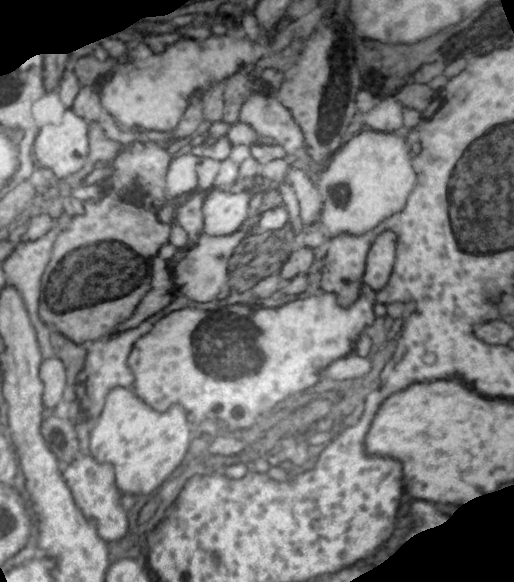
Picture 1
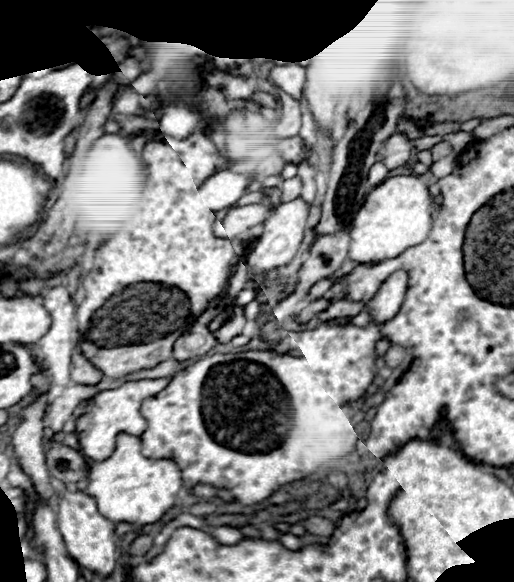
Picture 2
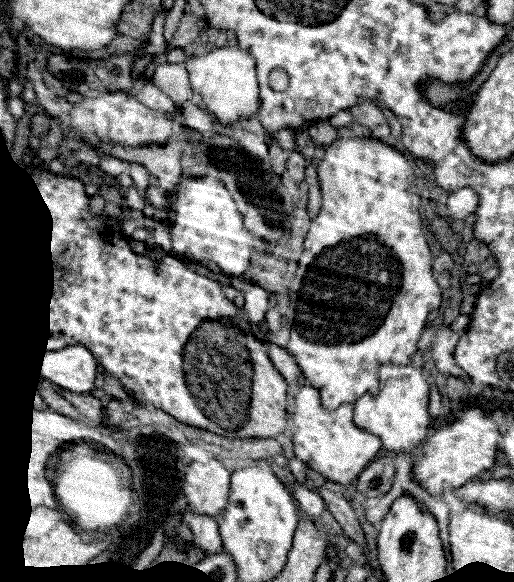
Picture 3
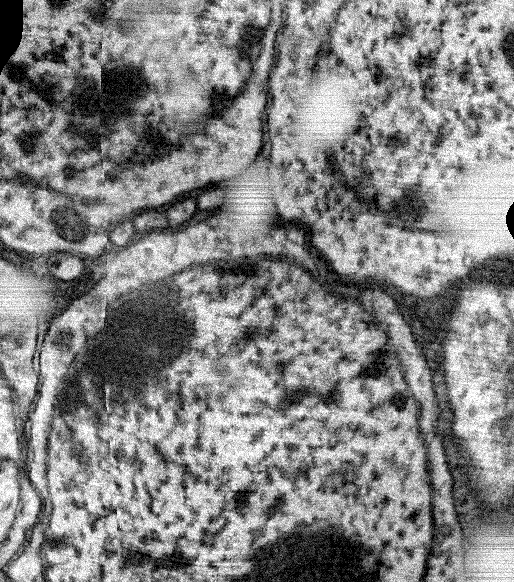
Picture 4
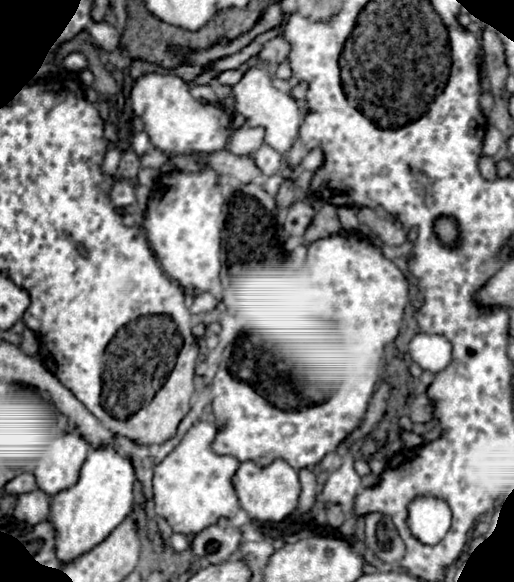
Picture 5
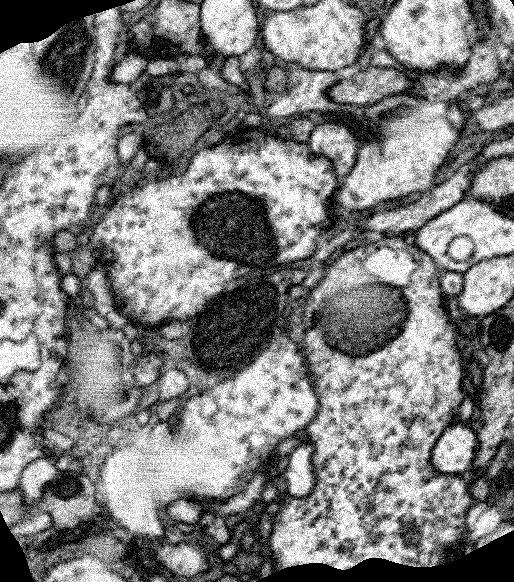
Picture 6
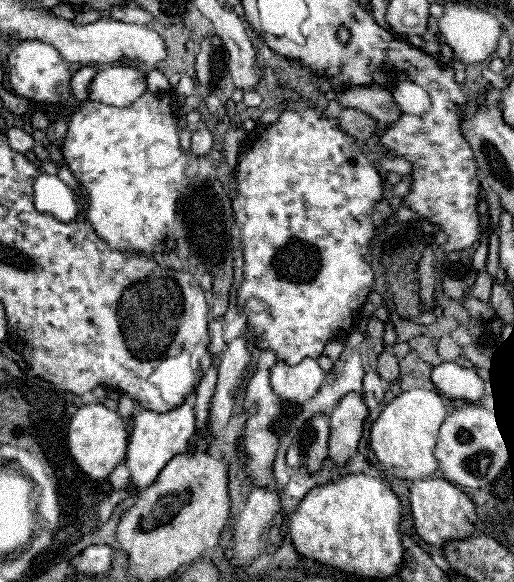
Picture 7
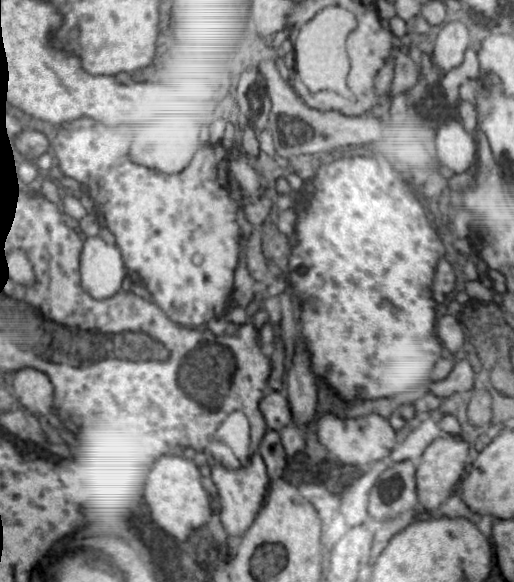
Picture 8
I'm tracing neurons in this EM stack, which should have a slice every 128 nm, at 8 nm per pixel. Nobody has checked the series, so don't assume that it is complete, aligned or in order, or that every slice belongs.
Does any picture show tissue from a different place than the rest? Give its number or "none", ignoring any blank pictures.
4

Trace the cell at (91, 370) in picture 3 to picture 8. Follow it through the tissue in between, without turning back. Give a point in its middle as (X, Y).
(35, 391)

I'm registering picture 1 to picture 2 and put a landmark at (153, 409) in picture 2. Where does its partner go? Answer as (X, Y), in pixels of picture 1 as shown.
(143, 362)

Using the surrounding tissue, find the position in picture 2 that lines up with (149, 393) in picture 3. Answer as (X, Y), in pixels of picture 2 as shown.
(109, 250)

